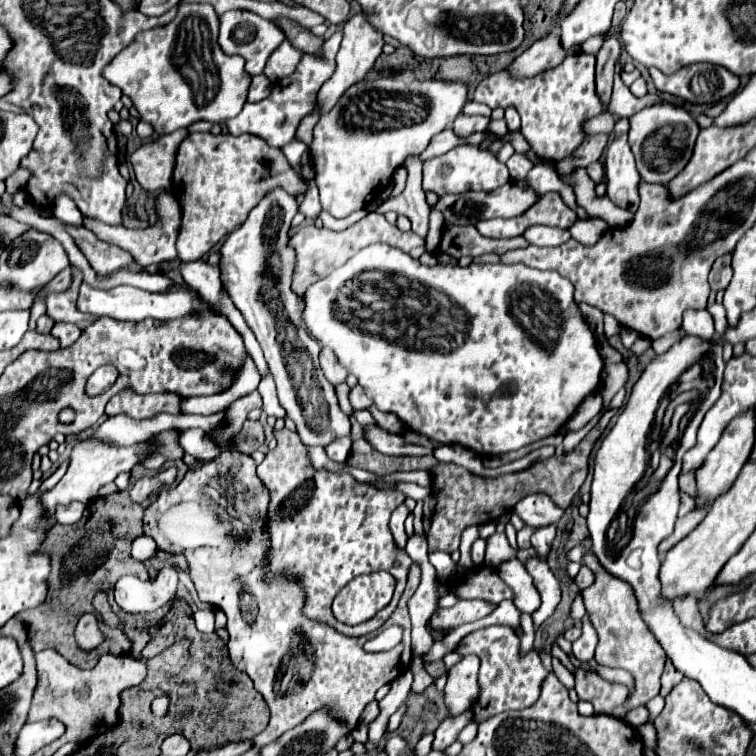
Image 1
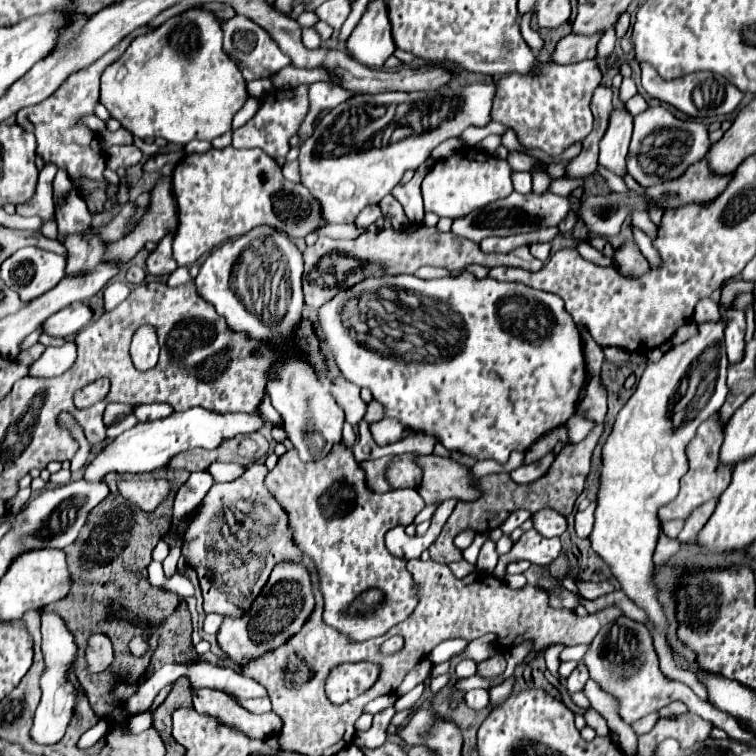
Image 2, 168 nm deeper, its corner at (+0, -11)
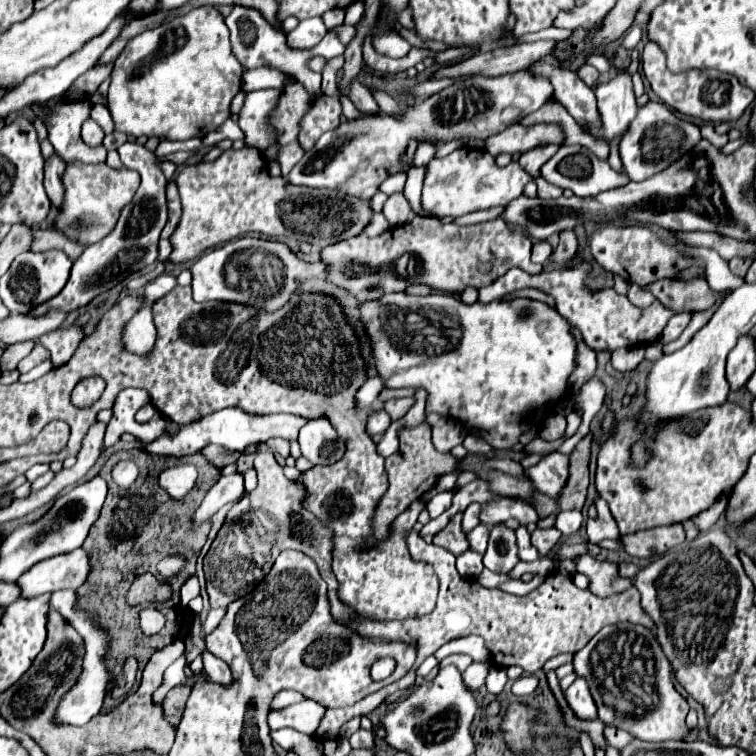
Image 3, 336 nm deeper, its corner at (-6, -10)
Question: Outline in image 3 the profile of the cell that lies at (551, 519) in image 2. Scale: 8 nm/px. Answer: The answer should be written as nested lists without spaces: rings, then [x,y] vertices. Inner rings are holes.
[[[568,510],[568,512],[560,512],[558,514],[558,520],[556,520],[556,528],[564,534],[564,536],[570,536],[570,534],[576,534],[582,526],[582,512],[580,510]]]

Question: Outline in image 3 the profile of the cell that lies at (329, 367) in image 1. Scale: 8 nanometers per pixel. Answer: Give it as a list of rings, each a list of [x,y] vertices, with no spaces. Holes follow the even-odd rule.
[[[376,410],[376,414],[372,414],[372,418],[368,418],[368,434],[376,436],[376,434],[384,434],[390,426],[390,416],[384,410]]]

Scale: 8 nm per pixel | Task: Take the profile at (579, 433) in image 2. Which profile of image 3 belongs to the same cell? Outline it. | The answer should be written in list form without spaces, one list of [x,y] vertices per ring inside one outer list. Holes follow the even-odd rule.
[[[536,438],[534,442],[530,442],[528,446],[526,446],[526,454],[532,454],[532,452],[538,452],[538,454],[544,454],[544,452],[554,452],[562,442],[566,439],[560,438],[551,442],[544,442],[544,440],[540,440],[540,438]]]

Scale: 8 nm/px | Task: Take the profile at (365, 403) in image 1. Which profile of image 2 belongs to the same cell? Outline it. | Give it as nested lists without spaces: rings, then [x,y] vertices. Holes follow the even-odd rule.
[[[374,399],[368,403],[368,409],[366,409],[366,415],[364,415],[364,421],[366,423],[374,423],[374,421],[380,421],[384,415],[382,415],[382,405],[378,405]]]

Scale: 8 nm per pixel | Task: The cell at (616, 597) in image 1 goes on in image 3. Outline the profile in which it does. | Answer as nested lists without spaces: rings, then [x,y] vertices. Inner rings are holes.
[[[614,624],[602,628],[572,658],[574,672],[582,676],[598,706],[598,718],[604,726],[626,730],[644,742],[684,740],[690,732],[686,726],[688,702],[682,698],[670,678],[670,662],[660,650],[654,634],[644,626]]]

